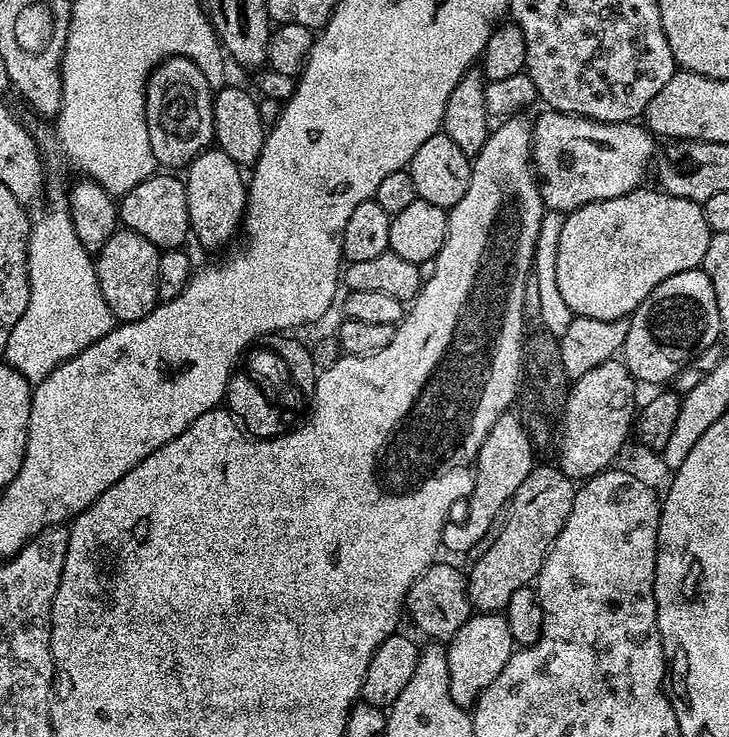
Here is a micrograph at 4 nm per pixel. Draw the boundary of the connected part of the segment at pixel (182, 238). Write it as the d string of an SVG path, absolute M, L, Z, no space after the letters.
M154 174L138 182L134 190L130 190L118 200L121 225L134 230L134 234L142 234L146 242L154 242L154 246L161 250L184 248L187 240L190 240L184 180L176 176L179 175Z

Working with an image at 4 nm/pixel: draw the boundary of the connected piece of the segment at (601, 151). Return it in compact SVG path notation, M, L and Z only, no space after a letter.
M544 110L532 125L532 162L545 209L567 214L590 202L618 198L641 187L657 155L655 143L647 127L636 122L607 124Z

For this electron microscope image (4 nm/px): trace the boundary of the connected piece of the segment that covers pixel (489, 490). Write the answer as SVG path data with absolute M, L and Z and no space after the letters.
M515 411L504 412L498 418L498 422L490 426L486 442L482 442L482 450L478 450L476 455L474 465L476 481L472 487L472 495L466 500L468 513L465 514L461 524L445 523L444 533L440 539L445 549L449 548L452 552L468 552L475 544L485 543L486 537L493 531L494 525L507 509L512 495L516 493L518 486L522 486L522 482L526 482L526 478L533 470L532 444L534 444L533 437L529 436L524 423L520 421Z

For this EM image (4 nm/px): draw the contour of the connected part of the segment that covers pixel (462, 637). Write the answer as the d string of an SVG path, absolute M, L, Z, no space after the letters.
M476 612L447 641L448 665L450 666L450 696L458 706L471 709L476 699L502 674L502 666L510 662L514 651L514 641L510 634L507 615L498 612Z

